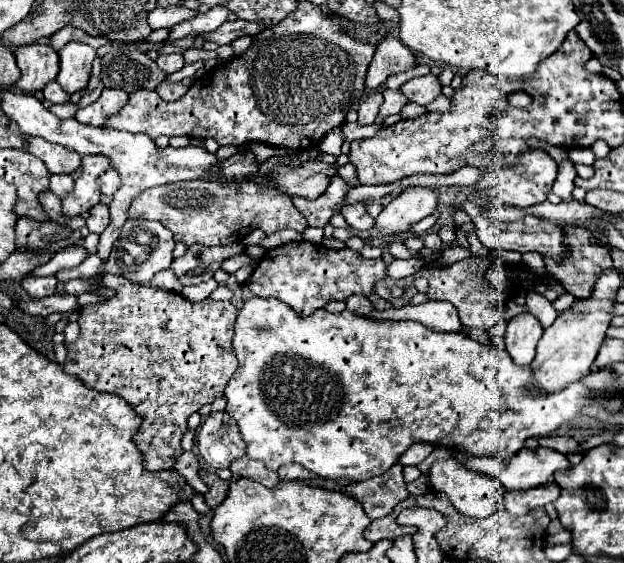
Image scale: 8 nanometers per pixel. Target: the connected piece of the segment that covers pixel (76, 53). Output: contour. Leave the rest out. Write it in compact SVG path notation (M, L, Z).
M69 42L59 50L59 74L57 82L69 94L87 88L91 64L95 60L95 48L79 42Z

